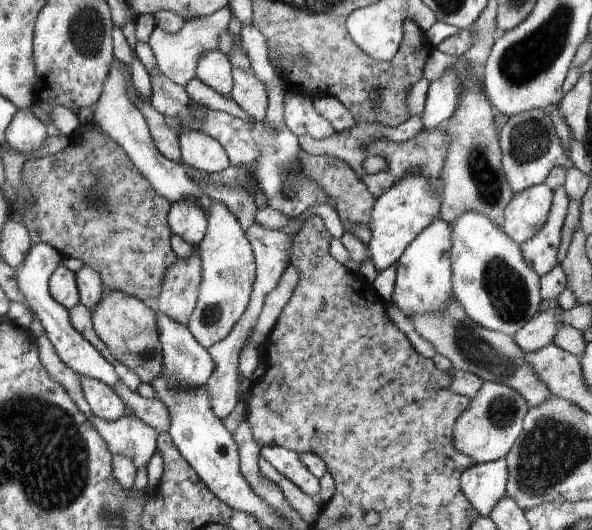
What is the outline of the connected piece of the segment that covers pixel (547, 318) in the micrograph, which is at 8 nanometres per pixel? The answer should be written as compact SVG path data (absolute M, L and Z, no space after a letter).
M539 311L517 331L513 341L522 353L535 353L545 345L553 343L553 337L557 337L557 331L559 329L554 327L553 311Z

